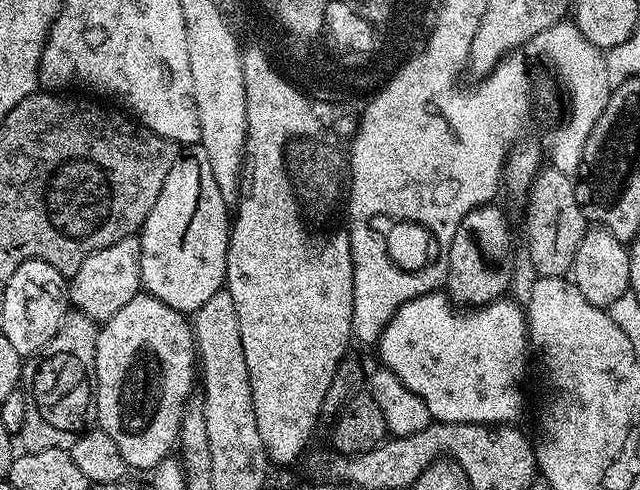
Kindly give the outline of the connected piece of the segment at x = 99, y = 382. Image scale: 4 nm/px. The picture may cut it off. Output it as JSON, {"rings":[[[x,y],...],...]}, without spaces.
{"rings":[[[140,292],[139,296],[129,299],[129,303],[125,303],[125,307],[113,315],[113,319],[102,322],[97,339],[93,413],[99,416],[98,428],[104,429],[109,439],[117,443],[117,451],[121,451],[121,459],[125,459],[128,470],[150,471],[156,469],[166,457],[172,456],[179,439],[183,415],[189,409],[187,400],[191,397],[194,385],[196,388],[195,334],[184,314],[161,303],[161,299]]]}

